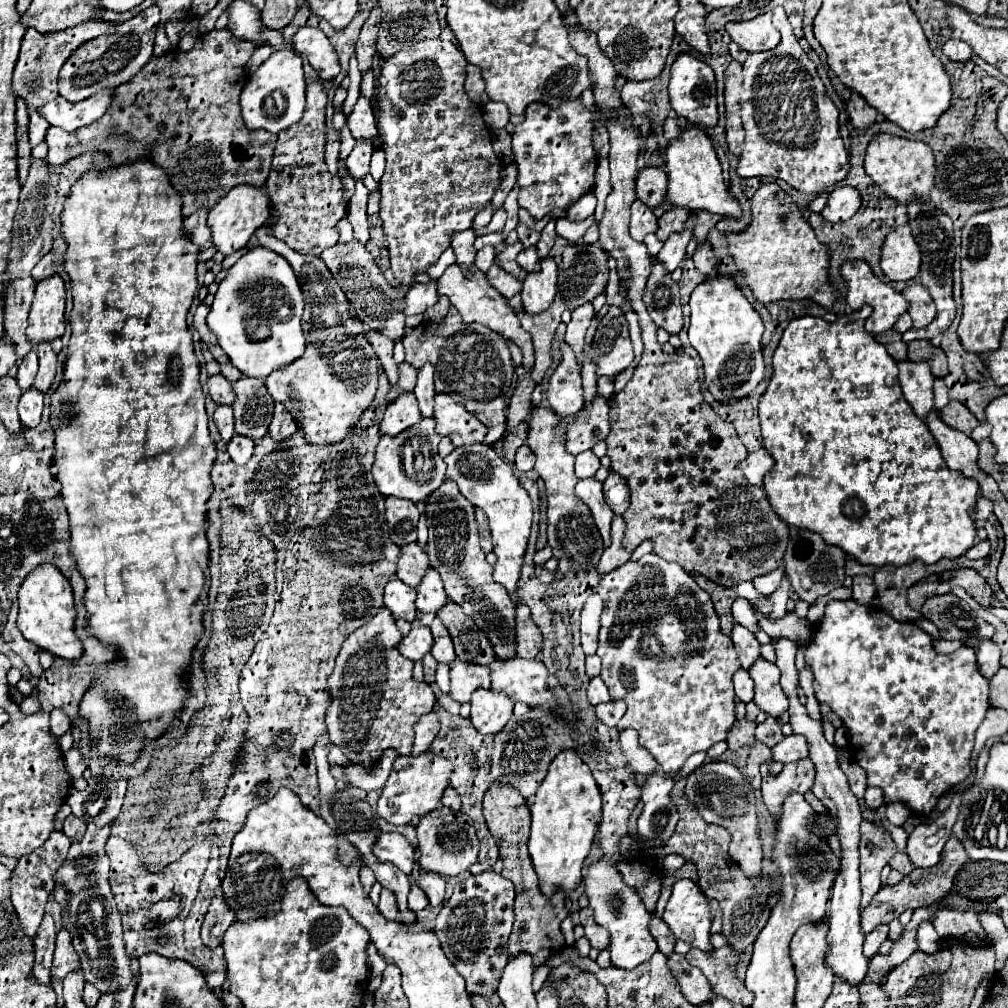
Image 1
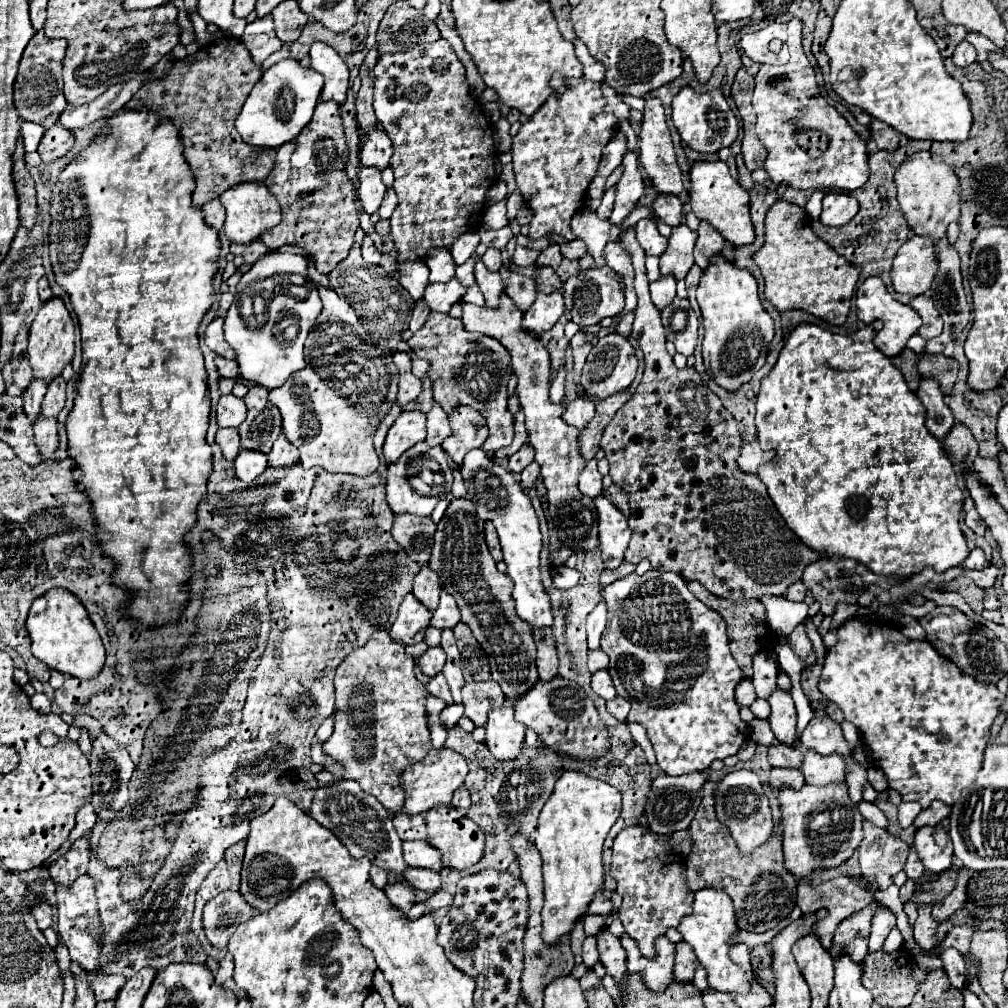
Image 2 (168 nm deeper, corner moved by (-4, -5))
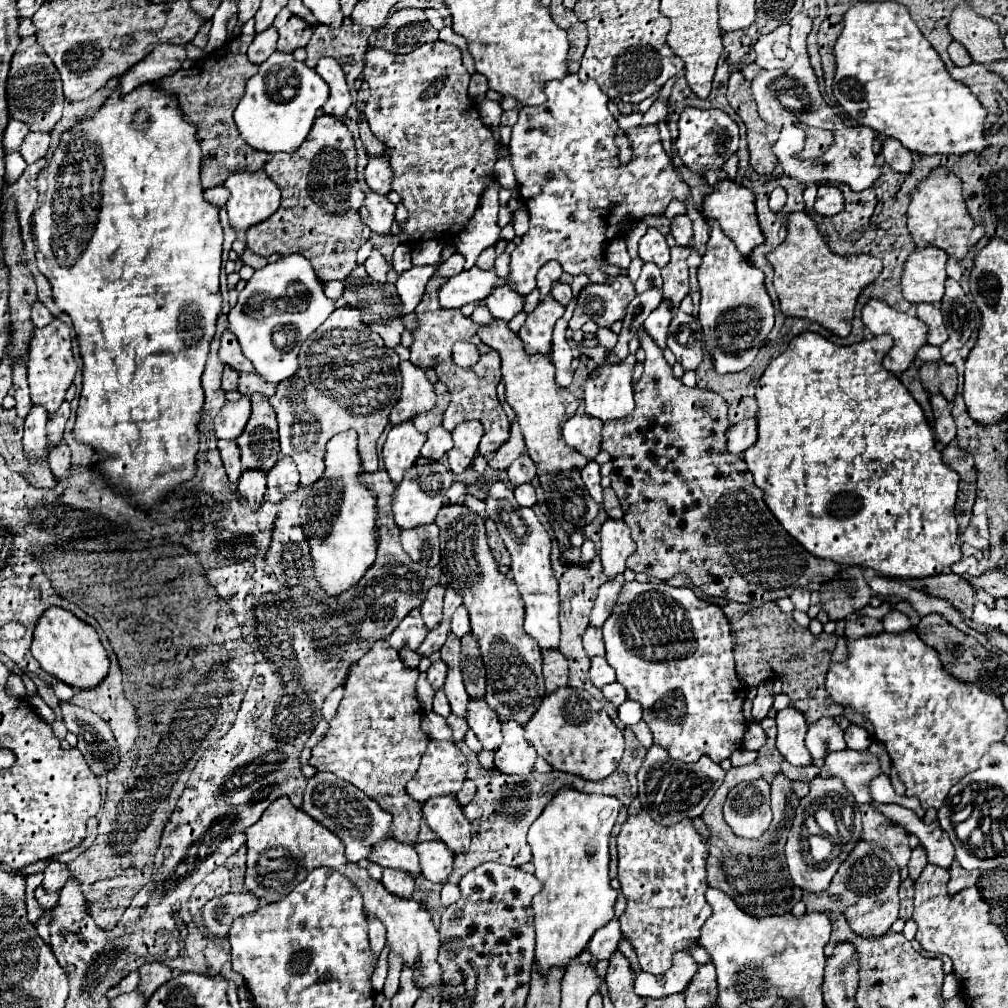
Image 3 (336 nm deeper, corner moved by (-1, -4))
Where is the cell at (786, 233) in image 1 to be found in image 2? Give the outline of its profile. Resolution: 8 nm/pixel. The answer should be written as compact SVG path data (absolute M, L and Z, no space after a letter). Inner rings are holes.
M778 200L766 216L766 242L754 254L766 280L766 298L780 310L804 310L834 326L842 326L850 312L854 286L860 278L860 268L852 266L844 256L838 256L812 228L810 218L796 204Z

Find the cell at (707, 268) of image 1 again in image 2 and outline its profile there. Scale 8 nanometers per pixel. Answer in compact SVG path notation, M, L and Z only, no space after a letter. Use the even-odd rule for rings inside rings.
M700 222L698 228L698 240L696 240L696 248L694 248L694 258L696 264L704 270L710 264L710 256L718 254L724 246L724 238L706 222Z

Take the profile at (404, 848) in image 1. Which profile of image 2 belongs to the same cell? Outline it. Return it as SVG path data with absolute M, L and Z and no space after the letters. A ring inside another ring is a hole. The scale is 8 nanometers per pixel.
M404 842L404 860L414 868L430 868L436 872L444 868L442 854L428 842Z

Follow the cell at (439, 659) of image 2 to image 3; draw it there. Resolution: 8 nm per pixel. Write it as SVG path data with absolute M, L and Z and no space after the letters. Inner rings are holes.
M441 659L433 661L433 663L431 663L431 667L427 669L427 681L431 683L431 687L433 687L433 689L443 687L445 675L447 675L447 667L445 667L445 663L443 663Z

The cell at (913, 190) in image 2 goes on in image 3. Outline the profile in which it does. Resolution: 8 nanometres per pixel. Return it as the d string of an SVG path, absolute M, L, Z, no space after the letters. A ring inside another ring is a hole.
M937 167L911 191L907 227L917 247L939 247L957 259L963 259L969 247L973 247L985 235L983 227L977 225L967 213L961 195L961 179L947 167Z

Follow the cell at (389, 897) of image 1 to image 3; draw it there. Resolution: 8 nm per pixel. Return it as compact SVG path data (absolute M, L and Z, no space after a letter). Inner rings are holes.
M383 869L383 879L381 883L385 885L385 889L397 897L405 897L411 899L415 885L413 885L413 877L405 871L395 871L395 869Z

